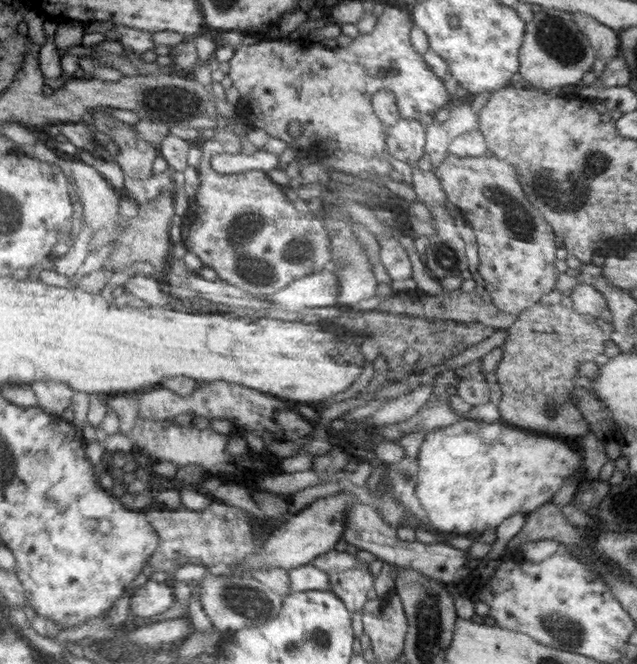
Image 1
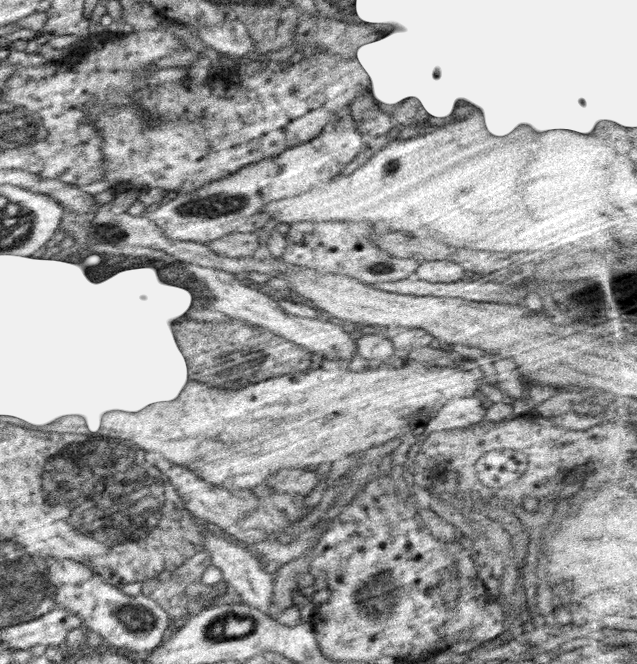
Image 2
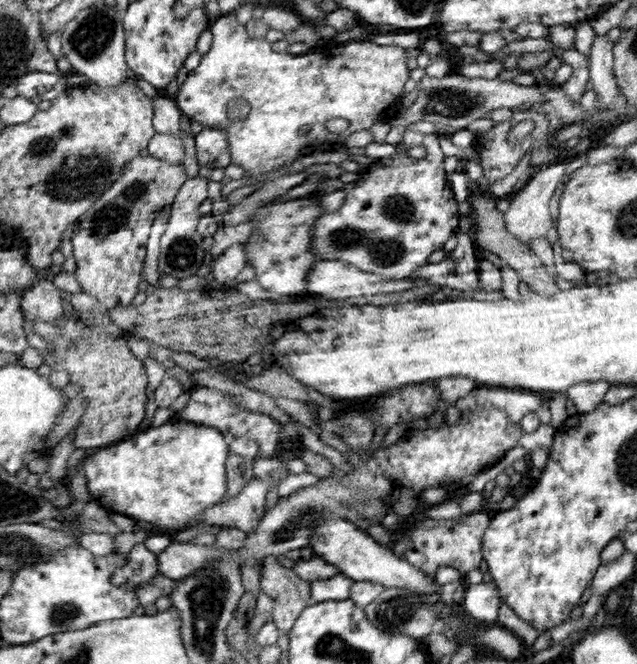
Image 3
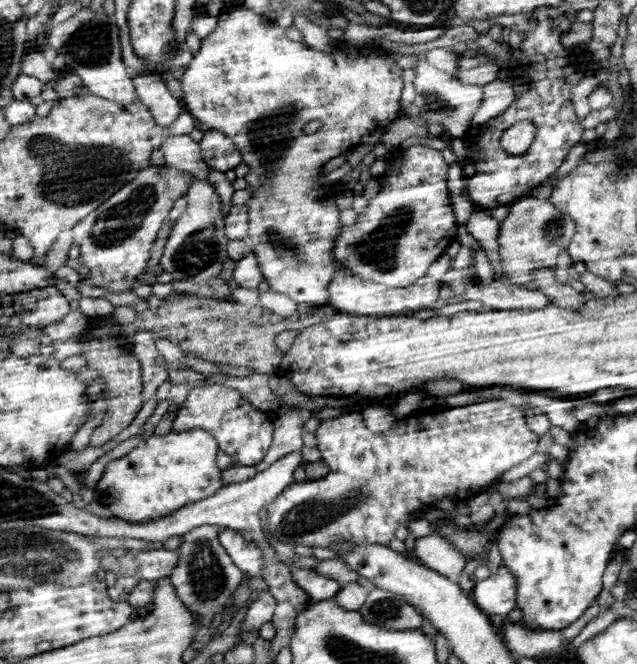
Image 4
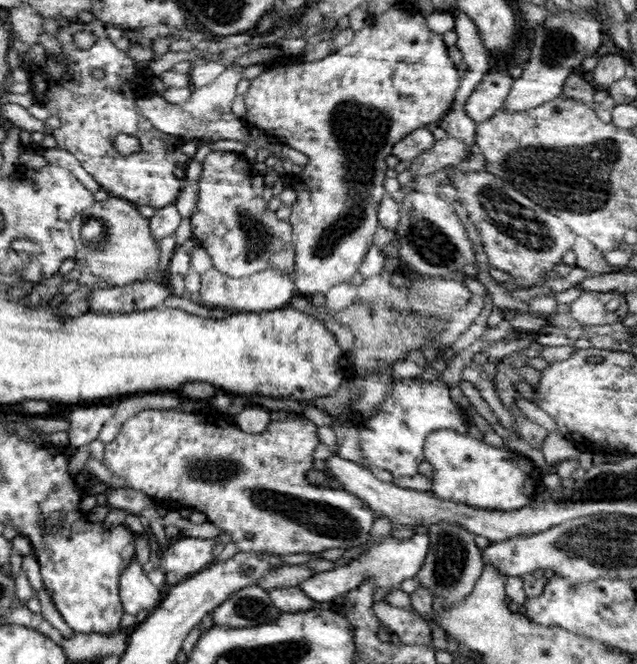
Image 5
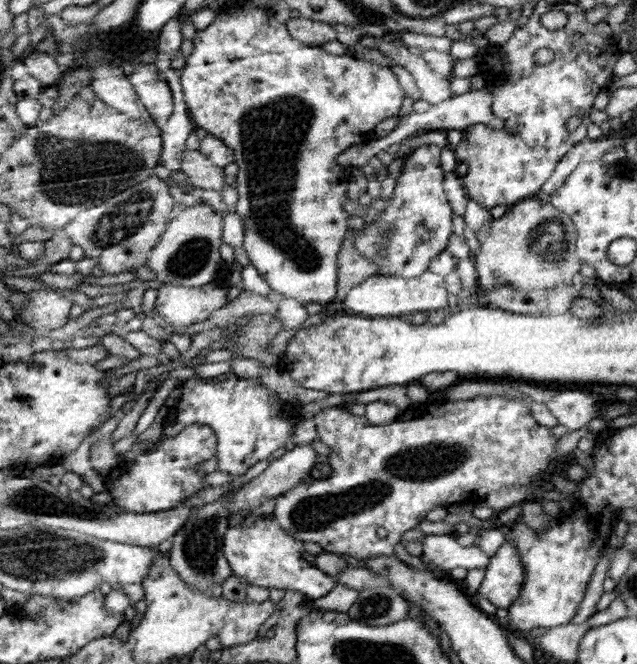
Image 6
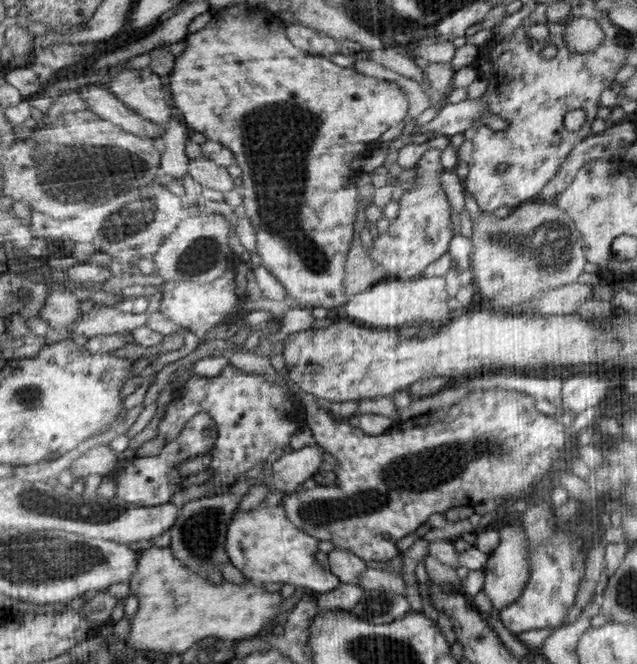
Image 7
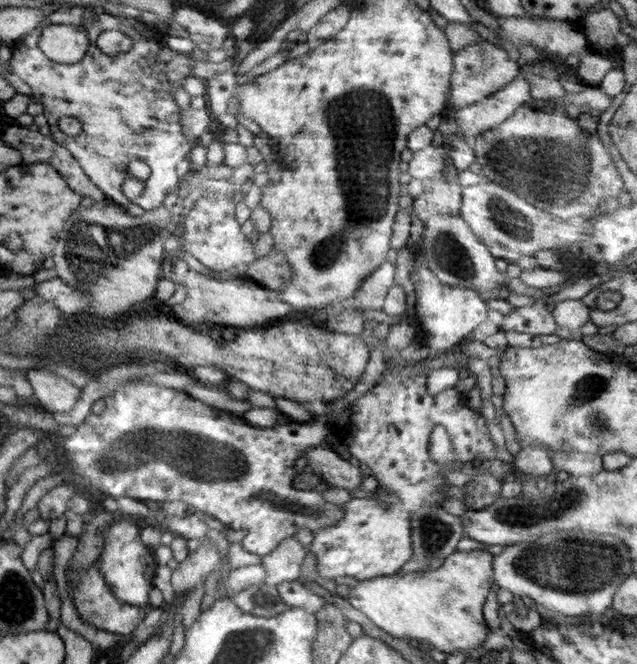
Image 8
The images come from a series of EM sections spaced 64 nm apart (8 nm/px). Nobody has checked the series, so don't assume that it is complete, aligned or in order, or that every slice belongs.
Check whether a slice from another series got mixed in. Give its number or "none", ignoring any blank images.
2

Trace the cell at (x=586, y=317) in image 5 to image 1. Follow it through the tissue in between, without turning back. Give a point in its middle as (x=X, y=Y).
(x=585, y=301)

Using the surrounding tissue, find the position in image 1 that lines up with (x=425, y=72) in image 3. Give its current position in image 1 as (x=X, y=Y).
(x=211, y=72)

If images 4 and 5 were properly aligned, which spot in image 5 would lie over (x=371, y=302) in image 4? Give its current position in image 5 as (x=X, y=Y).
(x=263, y=296)

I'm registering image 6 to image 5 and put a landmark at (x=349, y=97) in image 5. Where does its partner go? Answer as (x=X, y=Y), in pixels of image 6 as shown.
(x=289, y=96)

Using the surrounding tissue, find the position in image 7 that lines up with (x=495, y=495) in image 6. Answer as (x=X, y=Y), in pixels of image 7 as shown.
(x=491, y=497)

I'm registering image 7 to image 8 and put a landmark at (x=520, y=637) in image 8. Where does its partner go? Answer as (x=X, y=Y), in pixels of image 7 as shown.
(x=96, y=631)

